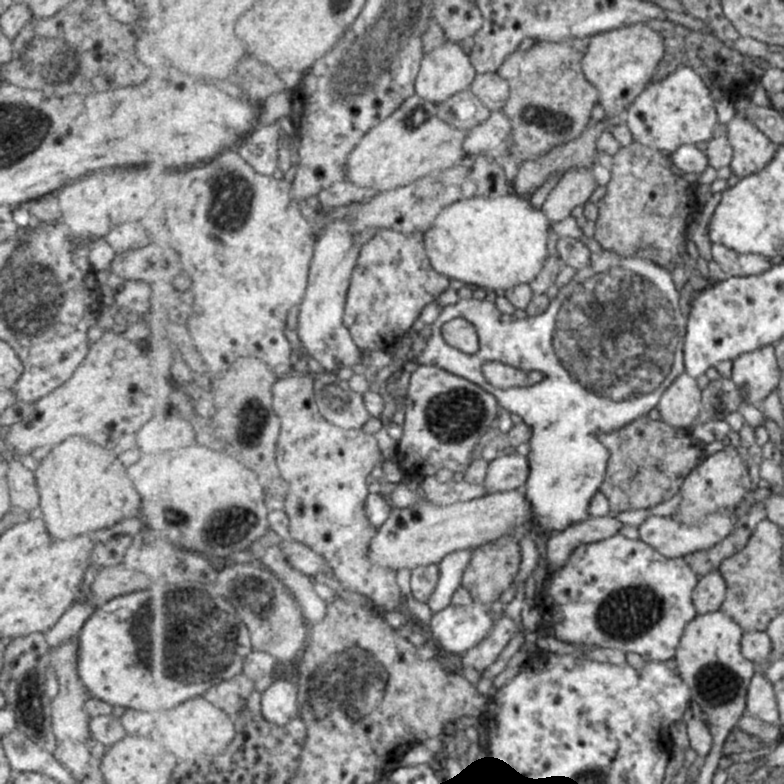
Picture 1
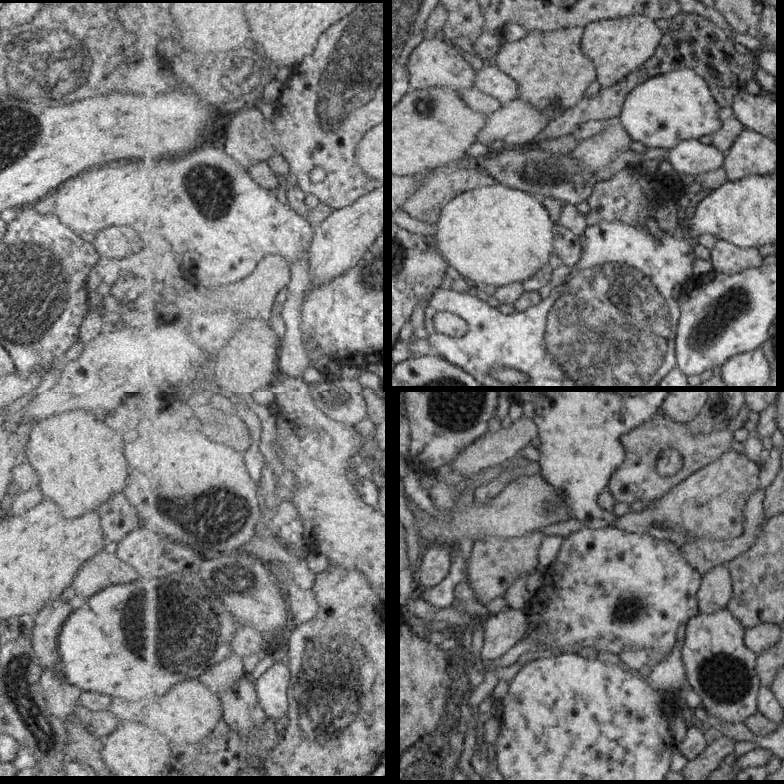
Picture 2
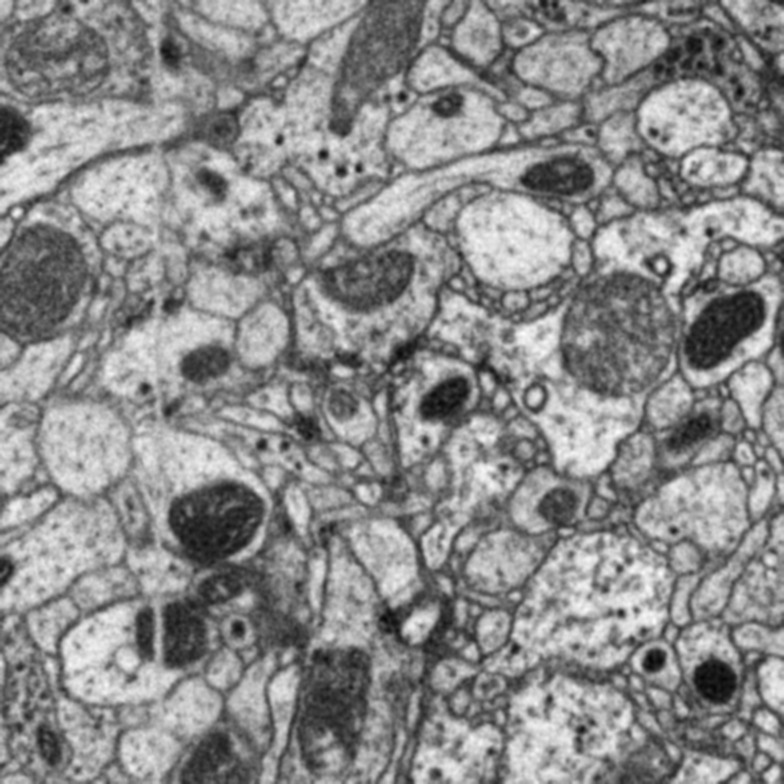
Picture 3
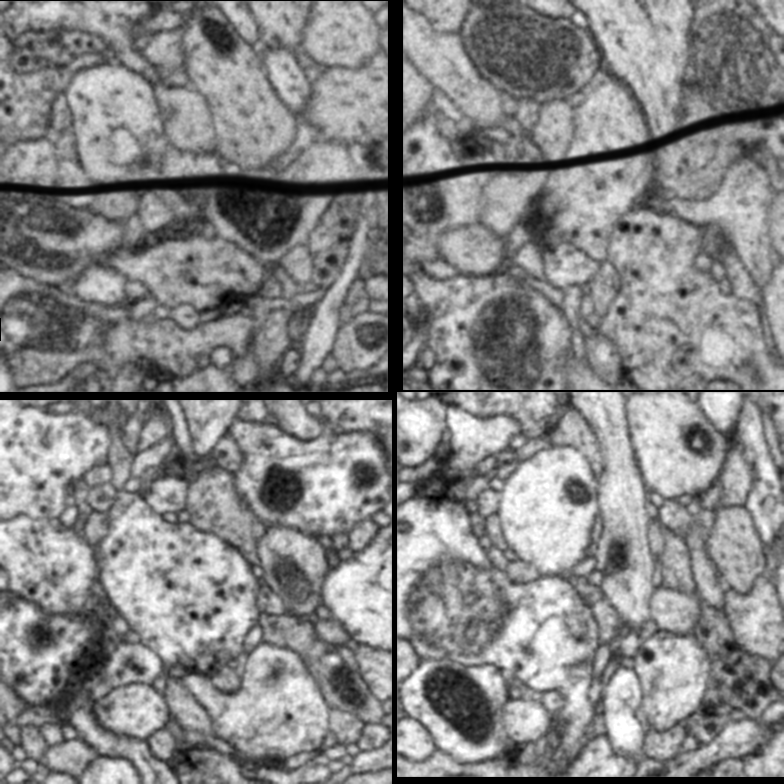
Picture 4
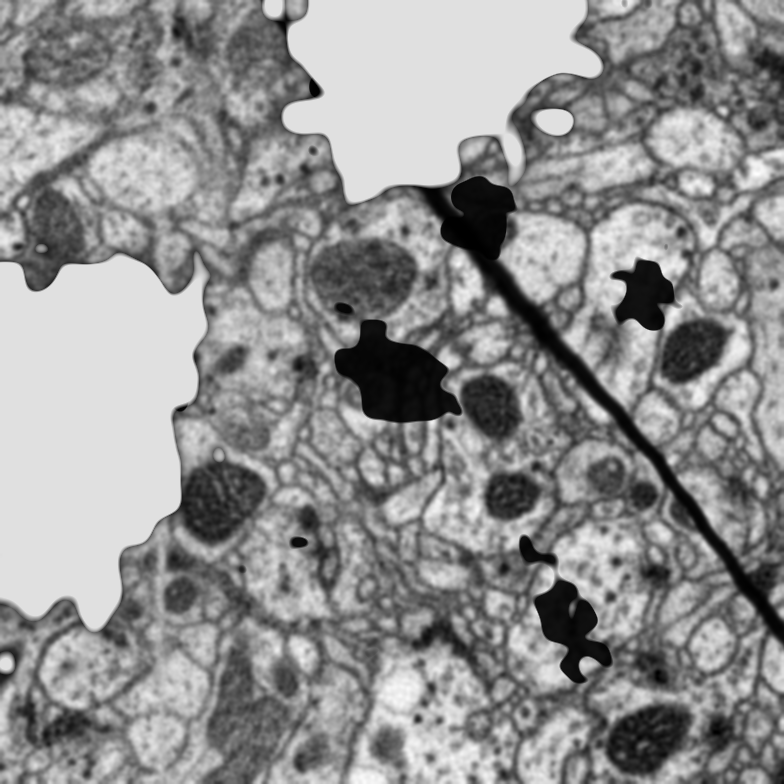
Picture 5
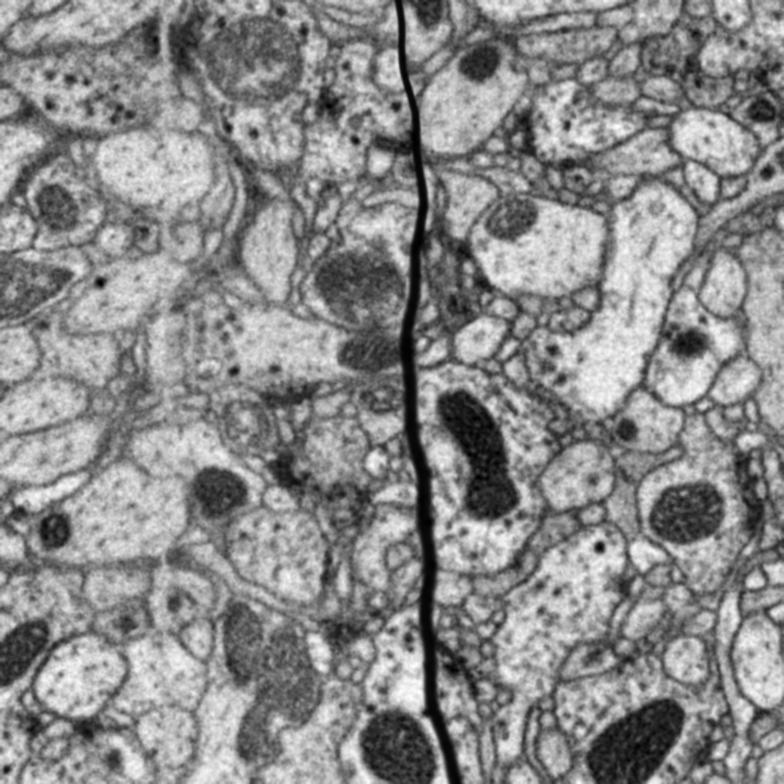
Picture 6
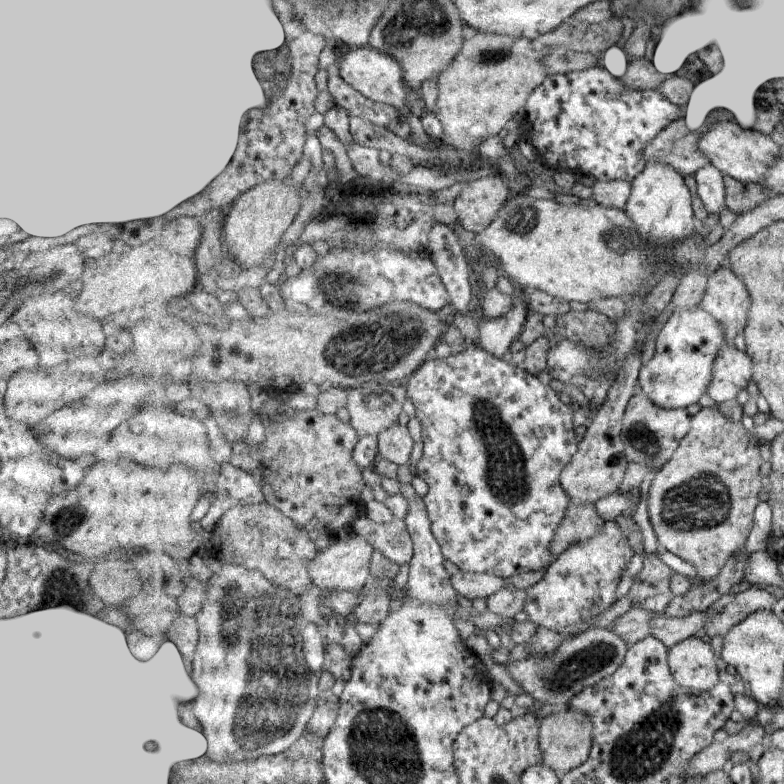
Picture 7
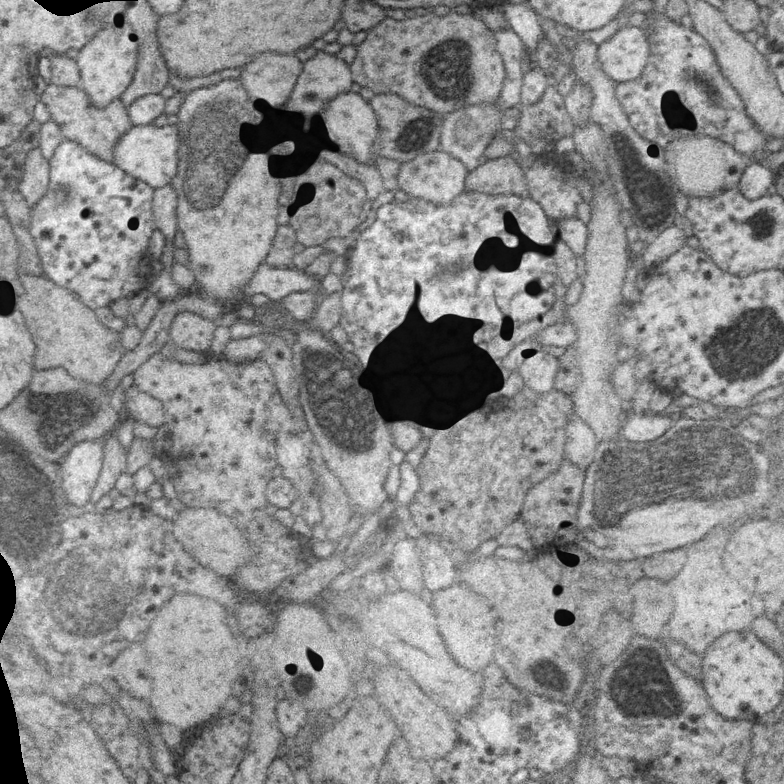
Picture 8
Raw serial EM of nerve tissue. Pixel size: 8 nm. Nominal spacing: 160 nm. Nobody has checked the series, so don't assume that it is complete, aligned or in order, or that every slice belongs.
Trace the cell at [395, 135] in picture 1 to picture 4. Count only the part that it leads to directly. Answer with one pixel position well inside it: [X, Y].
[677, 451]

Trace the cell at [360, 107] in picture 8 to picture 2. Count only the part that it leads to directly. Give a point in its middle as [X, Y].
[723, 316]

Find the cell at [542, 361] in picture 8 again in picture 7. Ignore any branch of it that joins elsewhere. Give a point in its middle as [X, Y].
[393, 539]

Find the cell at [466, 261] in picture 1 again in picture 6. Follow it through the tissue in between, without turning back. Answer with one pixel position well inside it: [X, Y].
[530, 245]

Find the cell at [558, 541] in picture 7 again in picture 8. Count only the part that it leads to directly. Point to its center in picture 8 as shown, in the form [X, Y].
[504, 174]

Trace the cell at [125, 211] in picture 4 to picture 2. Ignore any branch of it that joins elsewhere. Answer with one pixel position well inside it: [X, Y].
[226, 676]

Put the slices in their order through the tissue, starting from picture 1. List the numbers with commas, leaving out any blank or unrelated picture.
1, 2, 3, 4, 5, 6, 7, 8

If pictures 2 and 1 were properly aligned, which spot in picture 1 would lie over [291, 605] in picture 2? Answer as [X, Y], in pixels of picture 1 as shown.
[298, 614]

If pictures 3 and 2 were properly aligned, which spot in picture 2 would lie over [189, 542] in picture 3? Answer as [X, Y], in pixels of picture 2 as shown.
[182, 533]

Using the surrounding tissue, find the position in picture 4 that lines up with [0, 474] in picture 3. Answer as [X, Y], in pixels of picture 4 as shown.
[301, 15]

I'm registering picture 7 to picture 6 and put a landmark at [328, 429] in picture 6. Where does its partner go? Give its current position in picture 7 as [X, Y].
[315, 430]

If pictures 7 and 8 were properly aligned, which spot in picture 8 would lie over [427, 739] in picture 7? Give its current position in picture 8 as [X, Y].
[730, 306]

